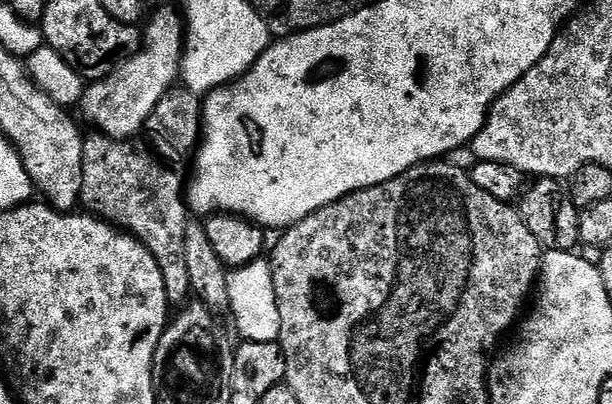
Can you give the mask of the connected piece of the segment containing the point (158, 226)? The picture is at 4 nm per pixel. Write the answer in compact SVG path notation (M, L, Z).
M102 132L84 136L82 154L82 194L80 204L91 215L136 237L151 248L184 248L185 224L189 221L186 192L180 176L163 168L147 147L139 148L128 140L116 140Z

